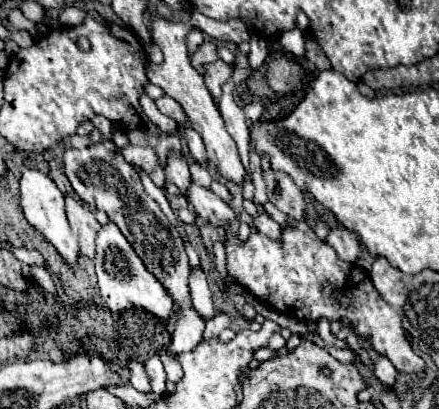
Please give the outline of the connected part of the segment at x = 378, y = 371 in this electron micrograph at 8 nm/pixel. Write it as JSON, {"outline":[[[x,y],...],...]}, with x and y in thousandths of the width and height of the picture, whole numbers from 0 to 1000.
{"outline":[[[863,873],[854,883],[854,917],[872,941],[895,946],[900,941],[900,922],[904,922],[904,902],[895,897],[895,888],[882,873]]]}

